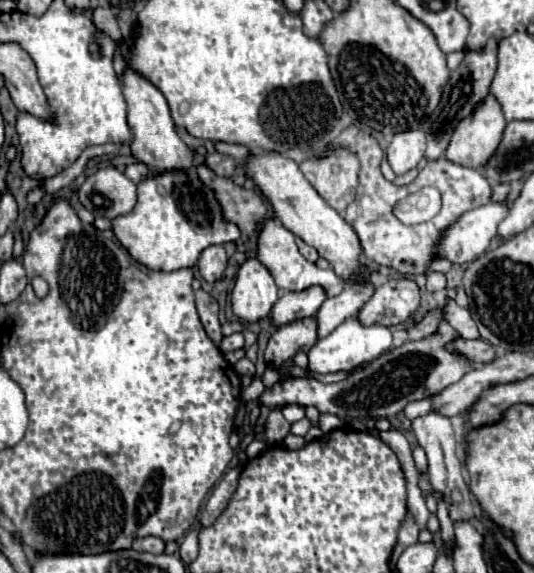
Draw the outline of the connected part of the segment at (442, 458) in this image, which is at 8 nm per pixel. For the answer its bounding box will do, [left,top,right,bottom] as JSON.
[412,412,474,522]

